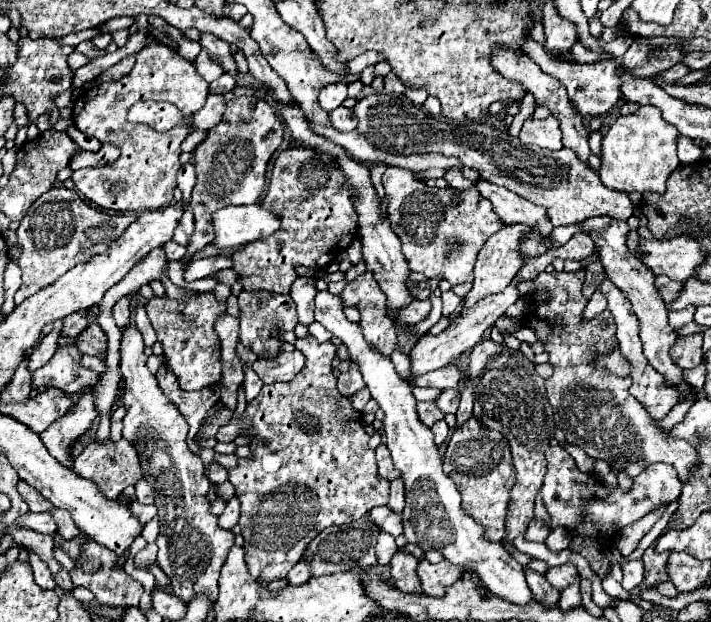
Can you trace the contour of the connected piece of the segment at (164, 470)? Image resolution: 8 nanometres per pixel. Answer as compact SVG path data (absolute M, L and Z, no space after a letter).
M134 322L120 330L120 374L124 378L124 404L128 408L122 434L138 450L146 480L156 492L154 498L160 516L156 562L170 578L172 594L188 602L198 592L204 592L212 602L216 602L220 568L226 562L228 550L234 546L234 534L218 528L218 518L208 510L210 502L206 500L206 492L210 490L210 480L204 464L186 446L188 422L176 410L170 398L162 394L156 378L146 368L144 340L140 330L134 326Z

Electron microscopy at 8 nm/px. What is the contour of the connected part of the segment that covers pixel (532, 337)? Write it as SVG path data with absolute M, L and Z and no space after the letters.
M524 327L520 330L516 330L516 332L502 332L502 334L506 334L506 336L514 336L514 338L518 338L520 342L528 342L533 344L534 342L538 342L538 338L534 330L528 327Z

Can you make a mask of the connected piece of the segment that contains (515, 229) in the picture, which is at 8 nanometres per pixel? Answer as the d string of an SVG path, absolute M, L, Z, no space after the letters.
M510 224L510 226L502 226L502 230L498 230L494 236L490 236L490 240L482 246L478 260L476 260L476 268L474 268L474 286L466 296L466 302L462 308L472 308L478 300L482 300L486 294L492 292L500 292L504 290L512 278L516 276L516 272L522 268L524 260L522 260L522 250L520 250L520 242L524 240L524 236L530 234L530 226L524 224Z

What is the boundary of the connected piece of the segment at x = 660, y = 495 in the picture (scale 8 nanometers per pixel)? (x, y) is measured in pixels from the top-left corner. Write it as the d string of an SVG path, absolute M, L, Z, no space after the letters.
M550 446L544 455L548 462L540 496L552 518L552 528L564 526L564 528L572 530L574 534L596 538L600 544L608 542L606 532L620 530L622 526L644 518L656 506L668 506L670 502L674 502L680 496L682 482L678 480L676 470L668 464L648 466L640 476L634 478L632 490L628 494L624 494L620 488L610 492L604 484L600 484L596 474L580 472L576 468L574 458L560 446Z

